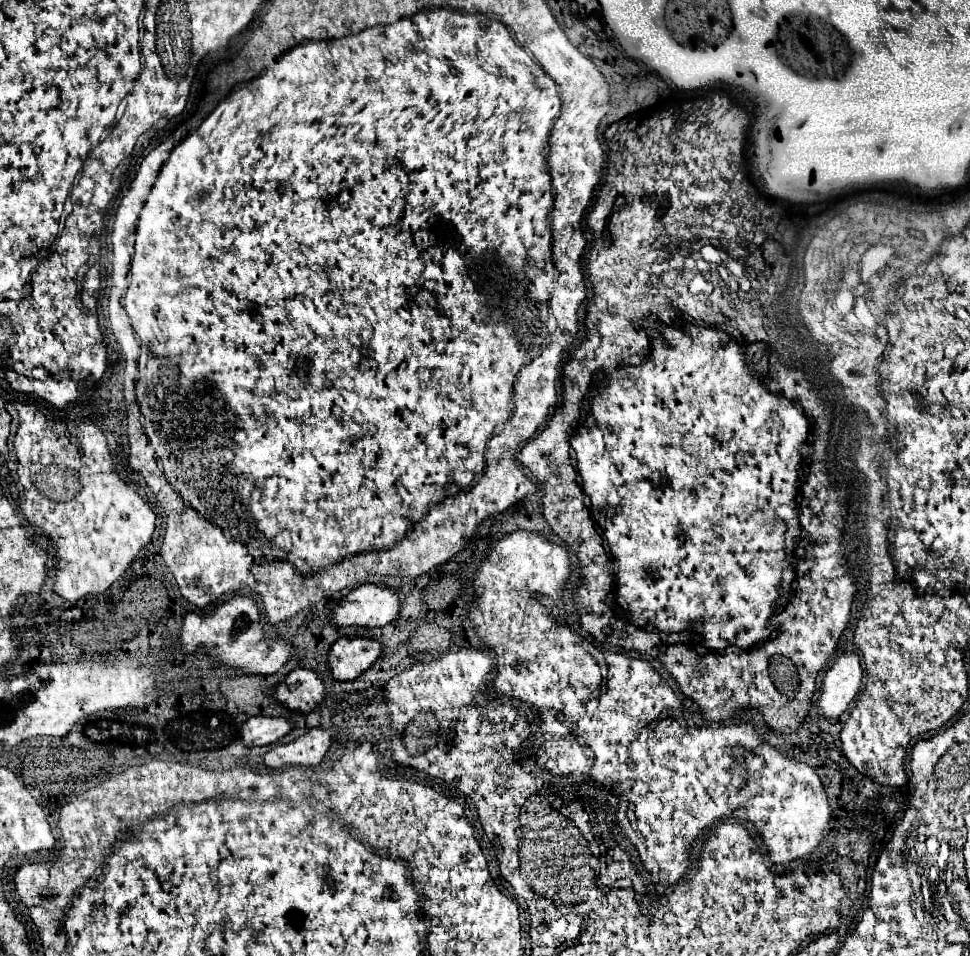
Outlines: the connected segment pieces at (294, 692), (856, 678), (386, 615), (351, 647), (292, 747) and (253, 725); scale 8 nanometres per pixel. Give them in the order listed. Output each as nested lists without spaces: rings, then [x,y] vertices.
[[[298,668],[292,670],[286,680],[276,690],[276,700],[282,702],[290,710],[300,710],[302,714],[310,714],[320,706],[326,698],[326,686],[322,678],[314,670]]]
[[[842,654],[824,674],[820,698],[816,702],[818,714],[824,718],[838,718],[846,712],[862,684],[860,658],[856,654]]]
[[[364,584],[352,590],[334,608],[334,624],[338,626],[386,626],[400,616],[402,600],[388,586]]]
[[[340,638],[328,654],[328,664],[336,680],[356,680],[384,652],[384,644],[376,638]]]
[[[312,728],[308,734],[296,738],[290,744],[280,744],[264,754],[264,764],[270,768],[282,768],[288,764],[314,766],[320,764],[328,752],[332,734],[326,728]]]
[[[254,716],[242,726],[242,742],[246,746],[268,746],[278,742],[294,728],[286,716]]]

